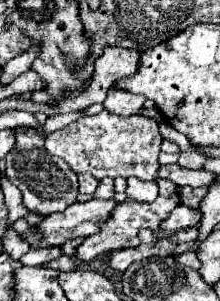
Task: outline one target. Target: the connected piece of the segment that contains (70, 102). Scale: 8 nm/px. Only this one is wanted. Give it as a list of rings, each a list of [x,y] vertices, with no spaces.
[[[104,46],[104,52],[98,56],[92,72],[92,82],[88,88],[72,98],[66,98],[66,102],[60,102],[54,108],[54,114],[66,114],[74,110],[82,110],[90,104],[102,102],[106,98],[106,92],[118,80],[120,76],[130,76],[138,68],[138,52],[116,48],[116,46]]]

